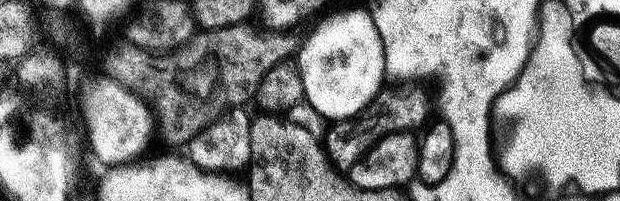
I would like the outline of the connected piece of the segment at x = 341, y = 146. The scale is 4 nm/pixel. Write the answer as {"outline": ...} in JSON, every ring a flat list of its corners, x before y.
{"outline":[[409,87,397,91,392,95,389,89,383,89,374,97,368,105,352,119,338,119,332,124,329,132,323,135,323,146,334,166,339,169,348,169,358,163,365,156,366,151,371,150,383,137,393,134,394,131,412,132,413,127,418,129,426,126,430,118,429,111,425,108,425,95,421,91,415,91]]}

